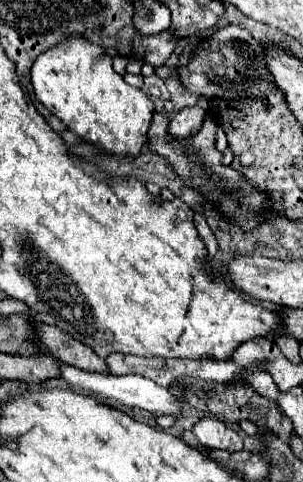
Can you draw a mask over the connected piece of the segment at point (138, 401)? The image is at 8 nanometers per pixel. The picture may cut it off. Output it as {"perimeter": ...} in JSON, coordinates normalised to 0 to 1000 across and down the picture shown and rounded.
{"perimeter":[[[201,753],[201,774],[215,782],[215,790],[261,807],[261,811],[281,811],[281,815],[300,815],[314,824],[333,824],[333,828],[380,828],[419,844],[459,844],[459,849],[479,849],[505,861],[591,861],[597,849],[604,849],[604,832],[591,832],[584,824],[571,824],[558,815],[551,803],[531,803],[518,799],[512,790],[472,782],[472,778],[406,778],[406,782],[386,782],[386,778],[333,778],[333,774],[287,774],[274,766],[254,766],[254,761],[234,761],[221,753]]]}

